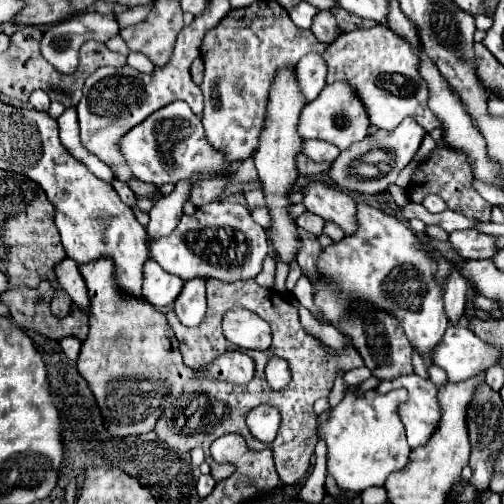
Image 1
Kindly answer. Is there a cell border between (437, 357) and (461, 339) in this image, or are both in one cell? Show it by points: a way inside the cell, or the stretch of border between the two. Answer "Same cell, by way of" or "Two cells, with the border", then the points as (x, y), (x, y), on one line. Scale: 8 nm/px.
Same cell, by way of (449, 350)

